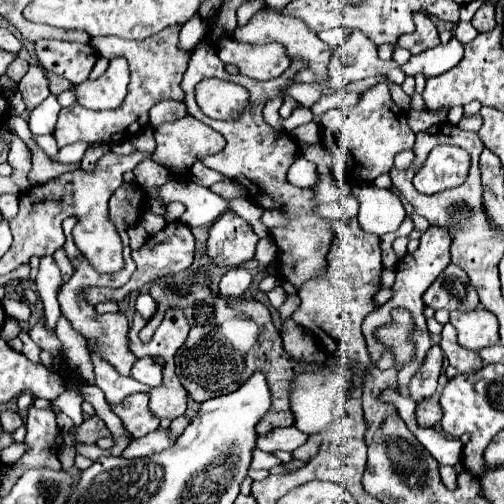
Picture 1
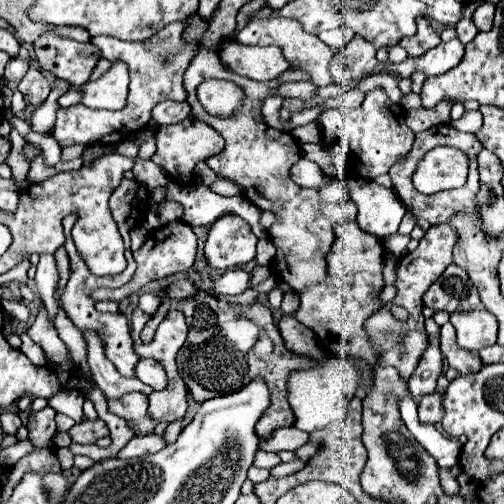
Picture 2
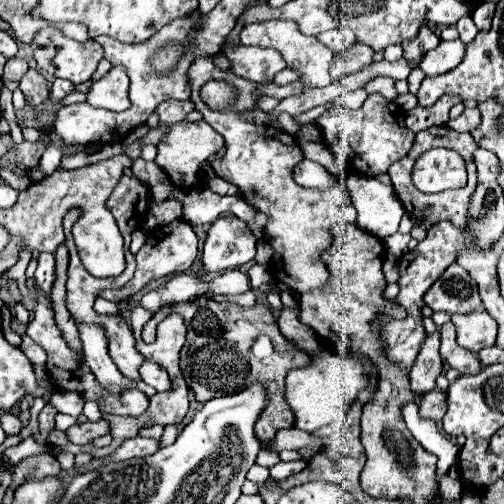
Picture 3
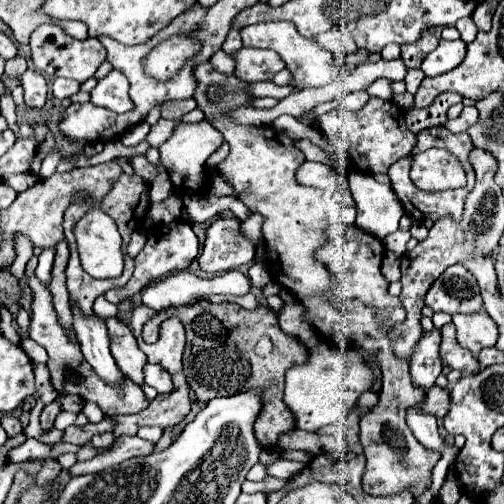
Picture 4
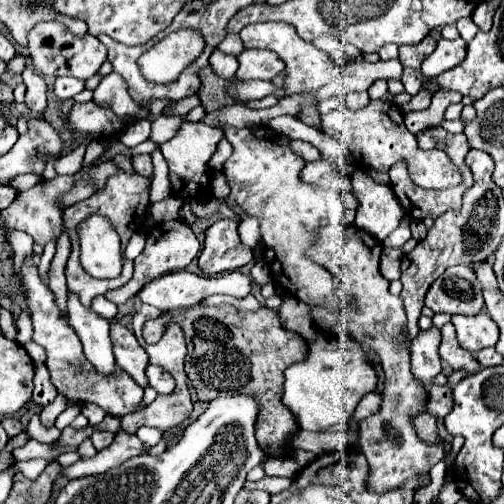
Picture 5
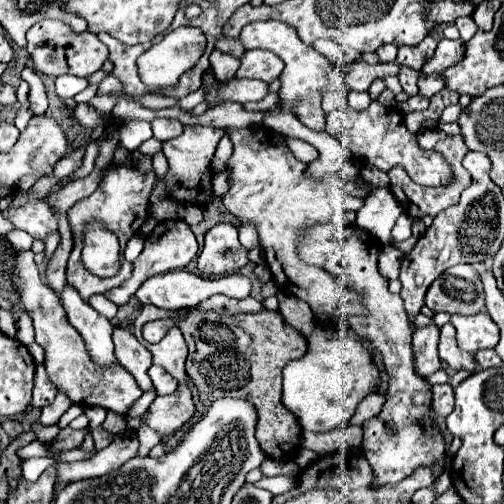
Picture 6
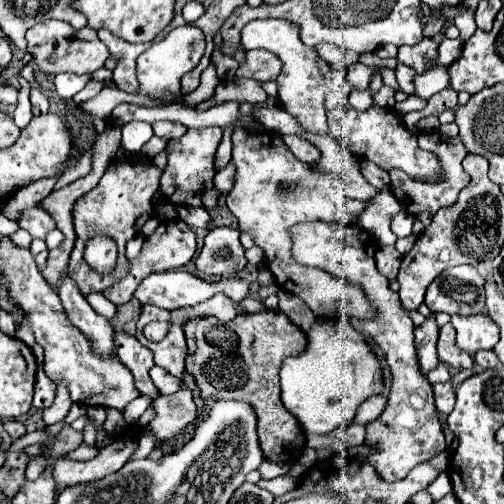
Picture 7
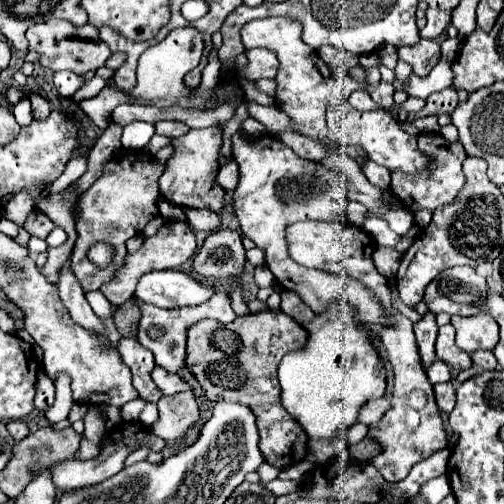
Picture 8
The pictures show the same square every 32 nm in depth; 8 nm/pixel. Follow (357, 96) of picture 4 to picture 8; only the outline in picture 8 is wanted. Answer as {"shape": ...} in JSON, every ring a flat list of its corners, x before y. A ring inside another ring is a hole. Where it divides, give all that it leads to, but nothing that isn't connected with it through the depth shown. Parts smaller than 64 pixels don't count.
{"shape":[[356,90,356,92,352,92,350,98,348,98,348,102,350,102,356,110,374,110,374,108,380,108,380,106,370,98,370,94,368,94,366,90]]}

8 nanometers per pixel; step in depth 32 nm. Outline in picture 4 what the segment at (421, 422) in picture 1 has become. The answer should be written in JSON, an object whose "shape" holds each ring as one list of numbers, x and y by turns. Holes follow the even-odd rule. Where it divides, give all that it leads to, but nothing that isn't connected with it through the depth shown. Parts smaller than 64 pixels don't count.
{"shape":[[432,386,426,396,424,396,424,402,420,406,420,412,422,414,430,414,434,418,444,418,446,412,448,412,448,388,438,388,438,386]]}

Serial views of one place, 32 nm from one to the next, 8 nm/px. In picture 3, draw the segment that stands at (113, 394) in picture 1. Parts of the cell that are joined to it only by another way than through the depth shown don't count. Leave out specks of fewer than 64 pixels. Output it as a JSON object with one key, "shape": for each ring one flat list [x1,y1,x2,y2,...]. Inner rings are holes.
{"shape":[[78,324,78,330,82,336,82,344,84,344,84,360,90,366,96,380,102,384,102,388,106,388,110,394,120,394,128,388,138,388,149,398,157,392,148,384,144,384,140,380,128,380,126,376,122,376,118,372,116,364,108,356,106,336,104,336,102,328]]}

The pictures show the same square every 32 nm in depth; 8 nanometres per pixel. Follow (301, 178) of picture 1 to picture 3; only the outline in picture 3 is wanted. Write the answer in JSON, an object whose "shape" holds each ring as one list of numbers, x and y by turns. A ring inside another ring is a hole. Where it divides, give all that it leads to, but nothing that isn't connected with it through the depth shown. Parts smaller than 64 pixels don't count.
{"shape":[[304,159,293,170,293,178,296,184,304,188,328,188,332,184,332,176,316,162]]}

